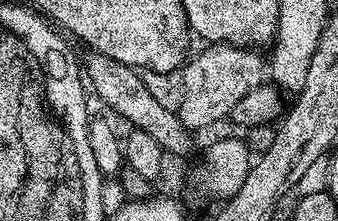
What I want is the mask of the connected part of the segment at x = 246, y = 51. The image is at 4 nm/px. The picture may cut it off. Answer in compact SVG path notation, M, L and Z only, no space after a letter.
M208 44L203 48L201 54L193 53L189 57L180 82L180 123L193 132L222 121L235 106L237 109L243 103L248 93L266 82L266 58L259 49L223 44Z

